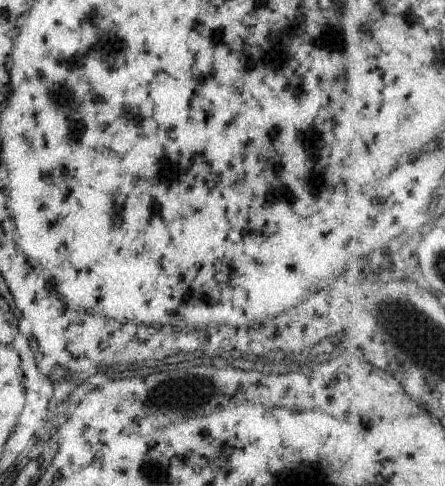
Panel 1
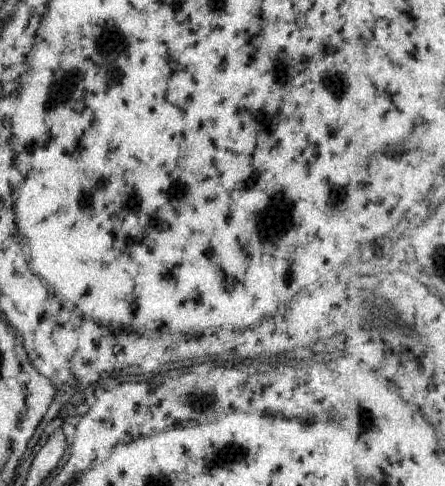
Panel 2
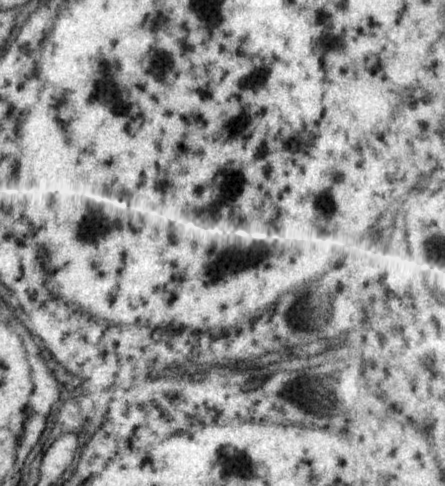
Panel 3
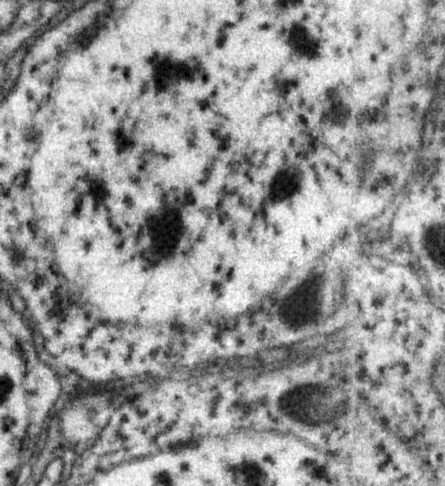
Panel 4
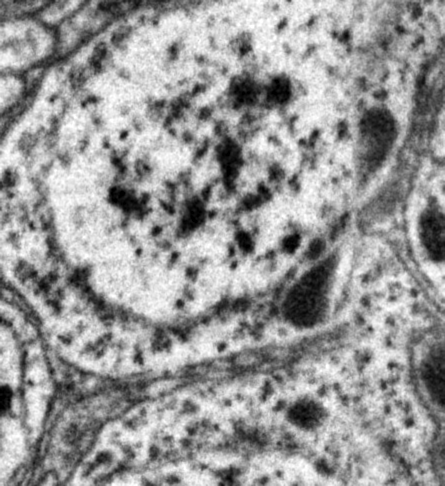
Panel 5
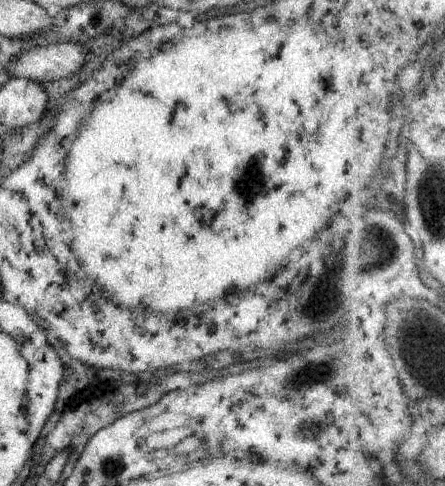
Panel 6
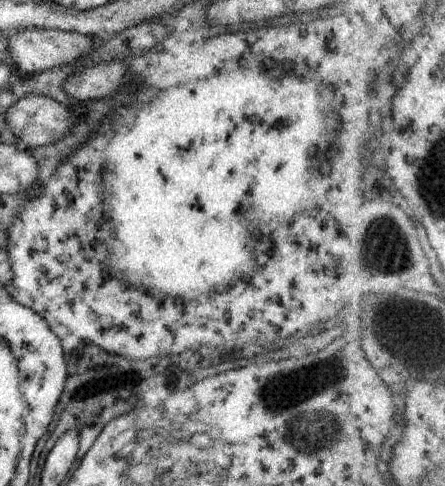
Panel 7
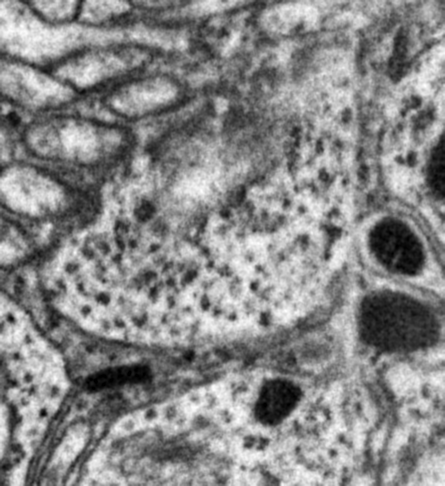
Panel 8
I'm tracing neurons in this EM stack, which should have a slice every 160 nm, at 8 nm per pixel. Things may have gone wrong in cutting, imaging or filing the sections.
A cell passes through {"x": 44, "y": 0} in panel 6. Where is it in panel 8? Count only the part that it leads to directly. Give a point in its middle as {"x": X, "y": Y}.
{"x": 98, "y": 6}

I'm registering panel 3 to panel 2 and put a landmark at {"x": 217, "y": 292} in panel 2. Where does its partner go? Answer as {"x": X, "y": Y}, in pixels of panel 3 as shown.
{"x": 221, "y": 292}

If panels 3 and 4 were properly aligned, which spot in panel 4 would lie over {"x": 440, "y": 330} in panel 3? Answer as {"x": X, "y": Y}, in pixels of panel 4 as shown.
{"x": 436, "y": 330}

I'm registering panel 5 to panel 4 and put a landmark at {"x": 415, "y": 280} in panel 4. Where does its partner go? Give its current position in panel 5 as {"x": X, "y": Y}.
{"x": 415, "y": 280}

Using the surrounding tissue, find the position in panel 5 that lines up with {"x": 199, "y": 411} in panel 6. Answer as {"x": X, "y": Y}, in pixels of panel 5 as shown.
{"x": 199, "y": 411}

